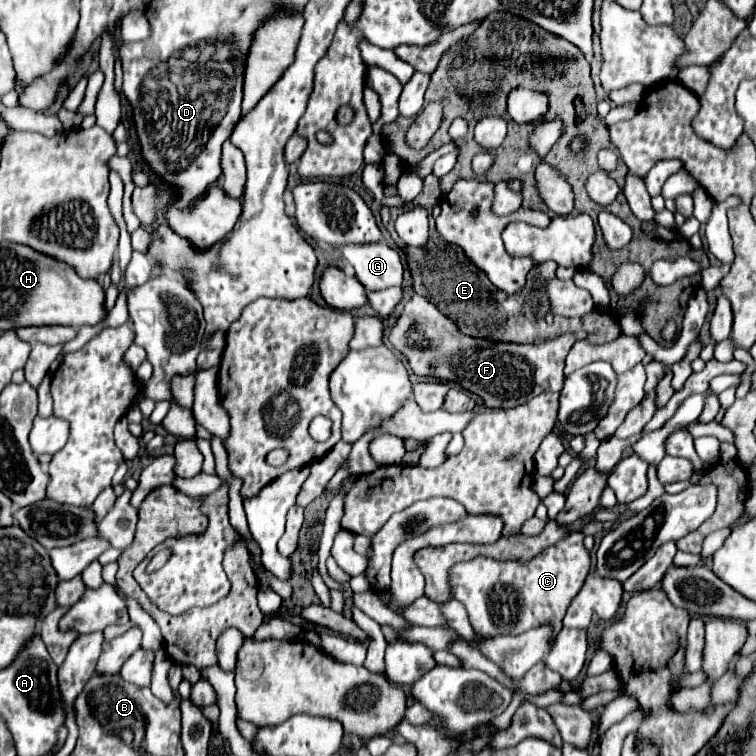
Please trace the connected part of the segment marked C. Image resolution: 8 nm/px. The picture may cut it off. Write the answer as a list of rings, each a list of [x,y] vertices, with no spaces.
[[[570,534],[568,538],[562,538],[560,542],[548,546],[544,552],[534,556],[532,560],[512,560],[512,562],[496,562],[494,558],[474,558],[468,562],[458,562],[452,566],[448,574],[450,582],[450,596],[464,604],[468,618],[472,622],[472,628],[476,634],[482,636],[518,636],[526,630],[538,628],[538,626],[550,626],[552,636],[548,644],[556,640],[556,634],[562,630],[562,618],[568,610],[568,604],[572,598],[580,592],[584,578],[590,570],[590,552],[584,546],[584,534]]]

